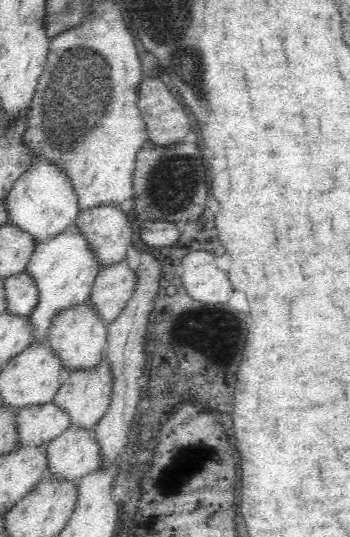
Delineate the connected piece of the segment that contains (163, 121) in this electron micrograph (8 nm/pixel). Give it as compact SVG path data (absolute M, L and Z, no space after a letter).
M157 77L140 81L136 100L151 143L159 146L175 144L192 130L178 97Z

